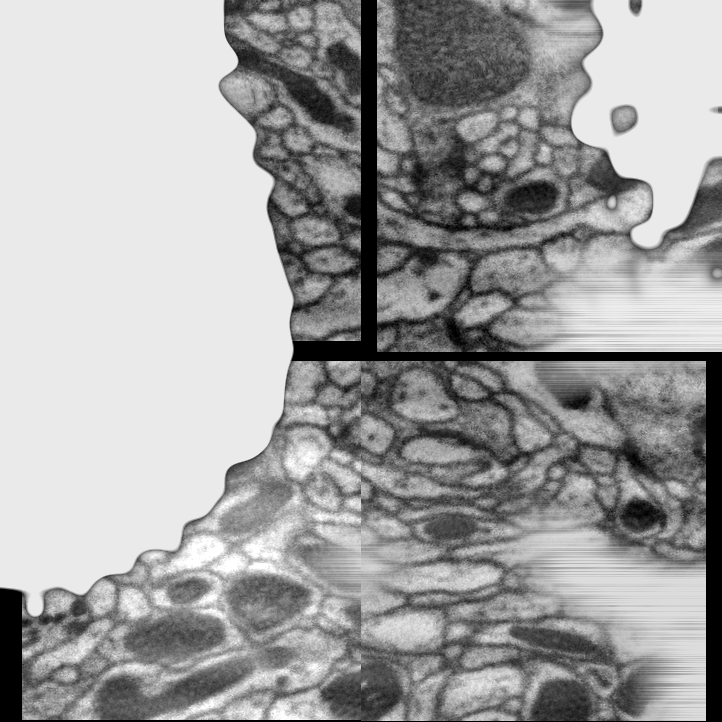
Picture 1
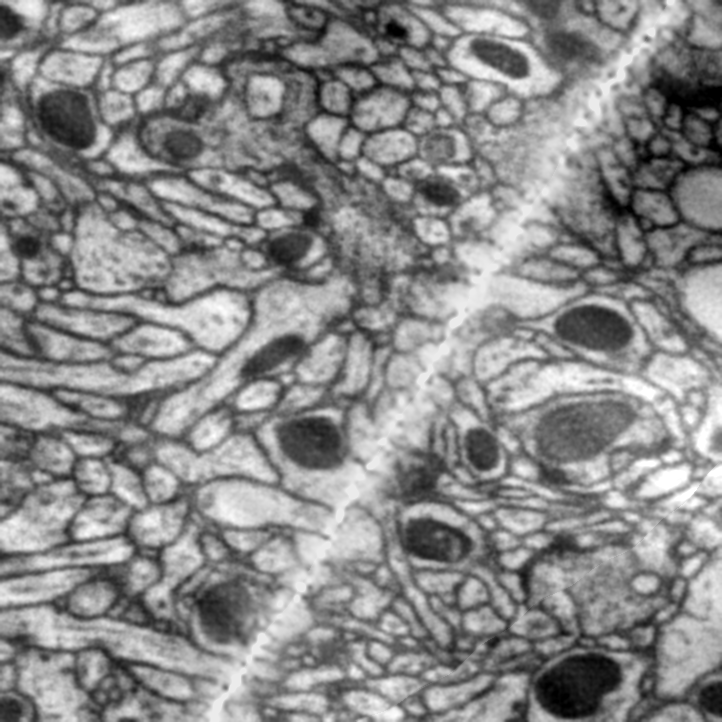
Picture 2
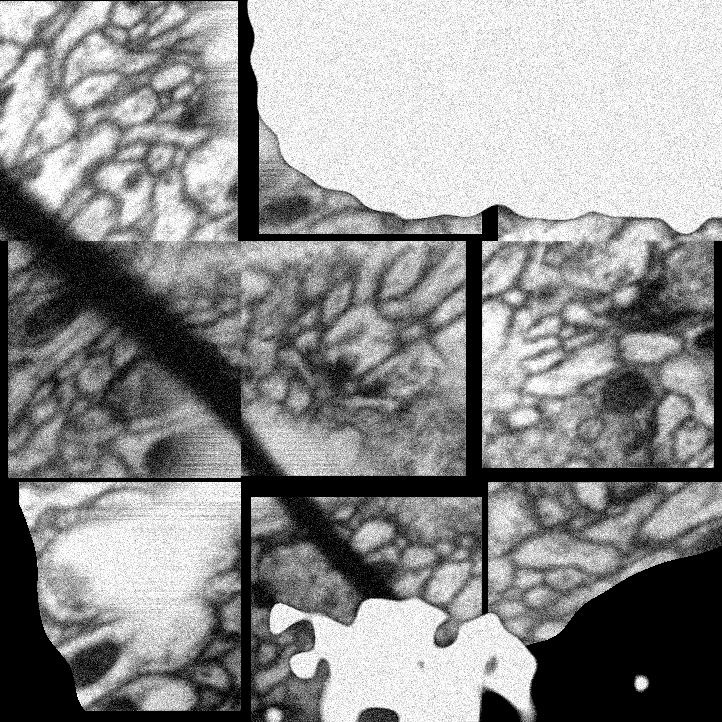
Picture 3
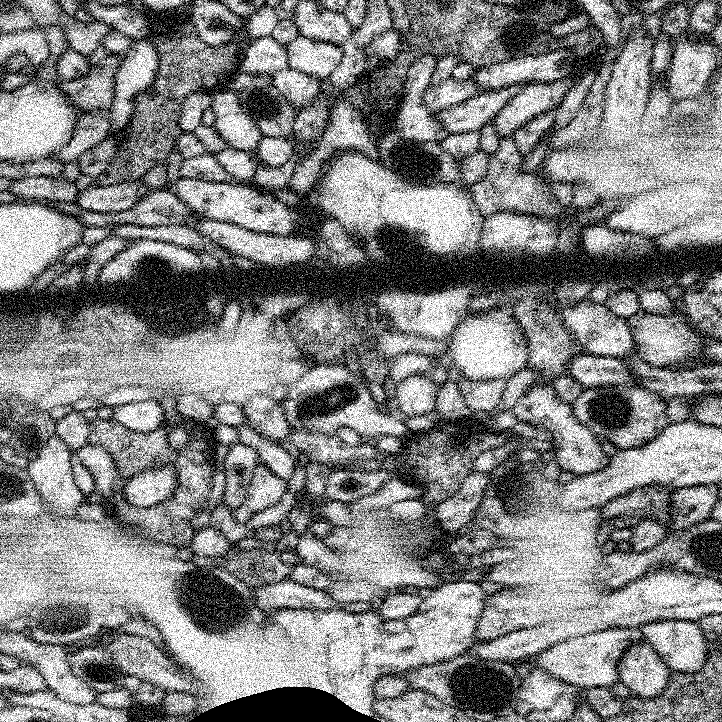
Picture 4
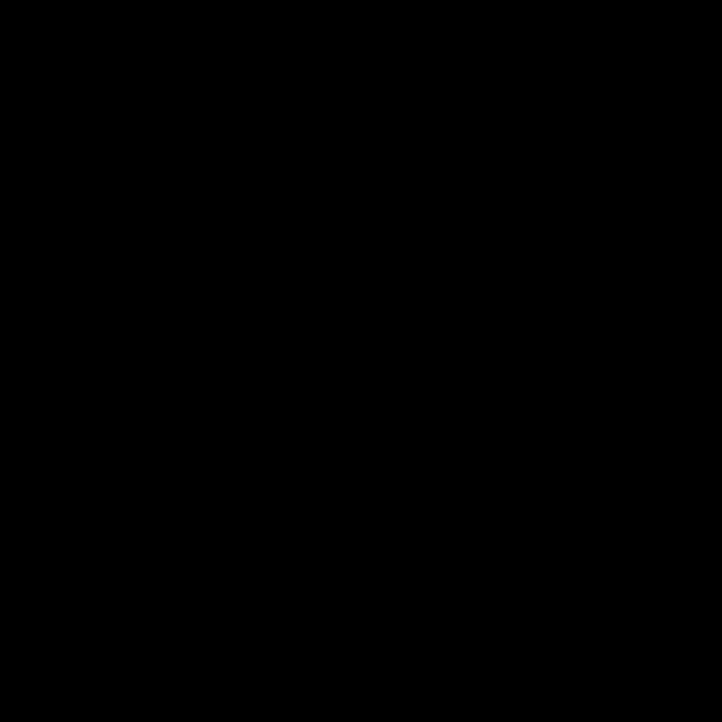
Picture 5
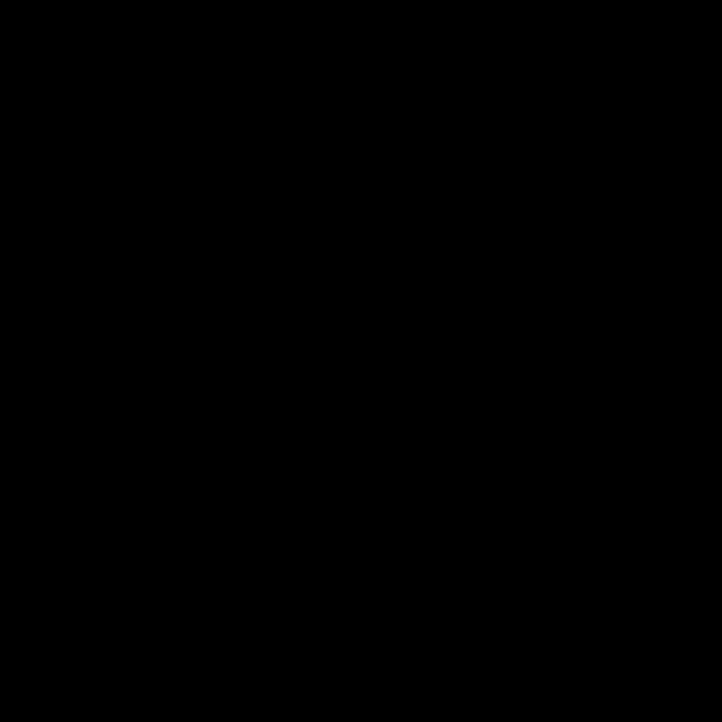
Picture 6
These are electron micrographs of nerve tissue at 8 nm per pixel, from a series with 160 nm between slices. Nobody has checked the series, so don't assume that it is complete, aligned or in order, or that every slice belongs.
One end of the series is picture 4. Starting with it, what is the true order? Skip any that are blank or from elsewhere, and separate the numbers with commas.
4, 2, 3, 1

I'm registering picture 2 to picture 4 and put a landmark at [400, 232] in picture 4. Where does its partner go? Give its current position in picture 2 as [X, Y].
[321, 307]

